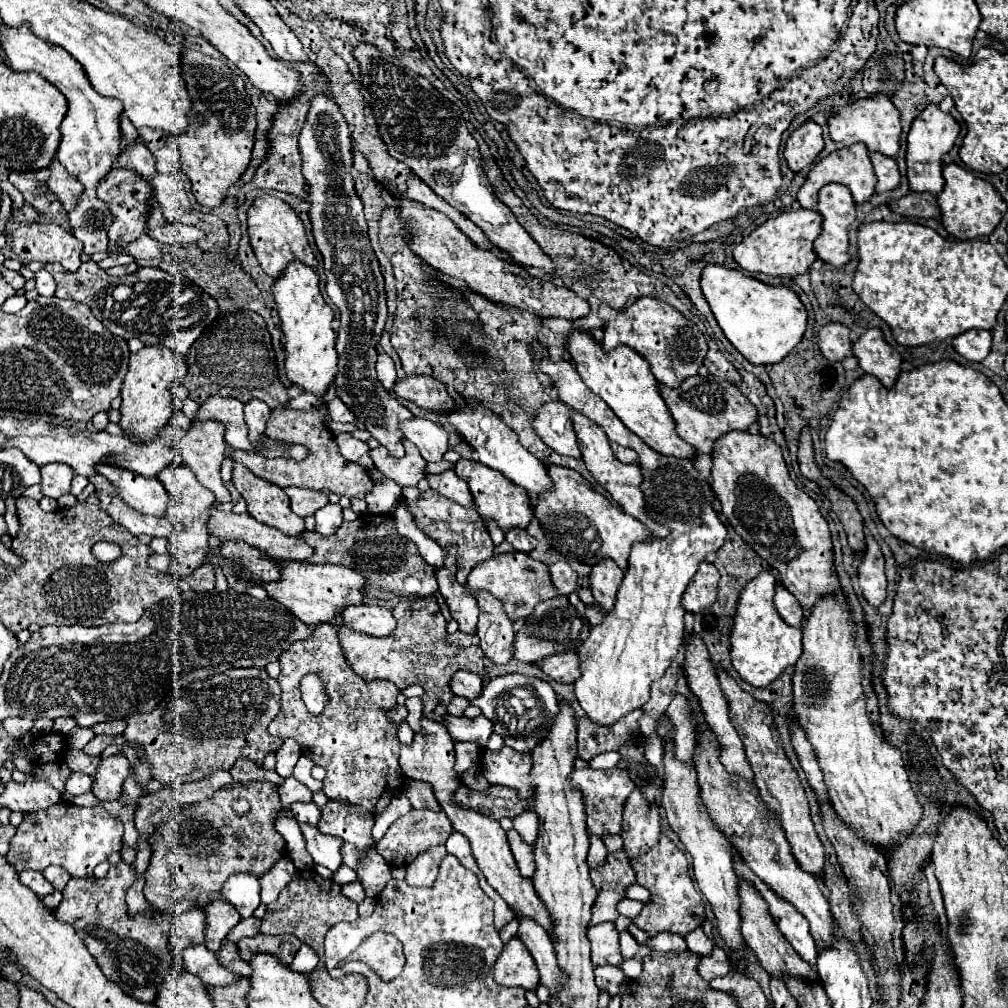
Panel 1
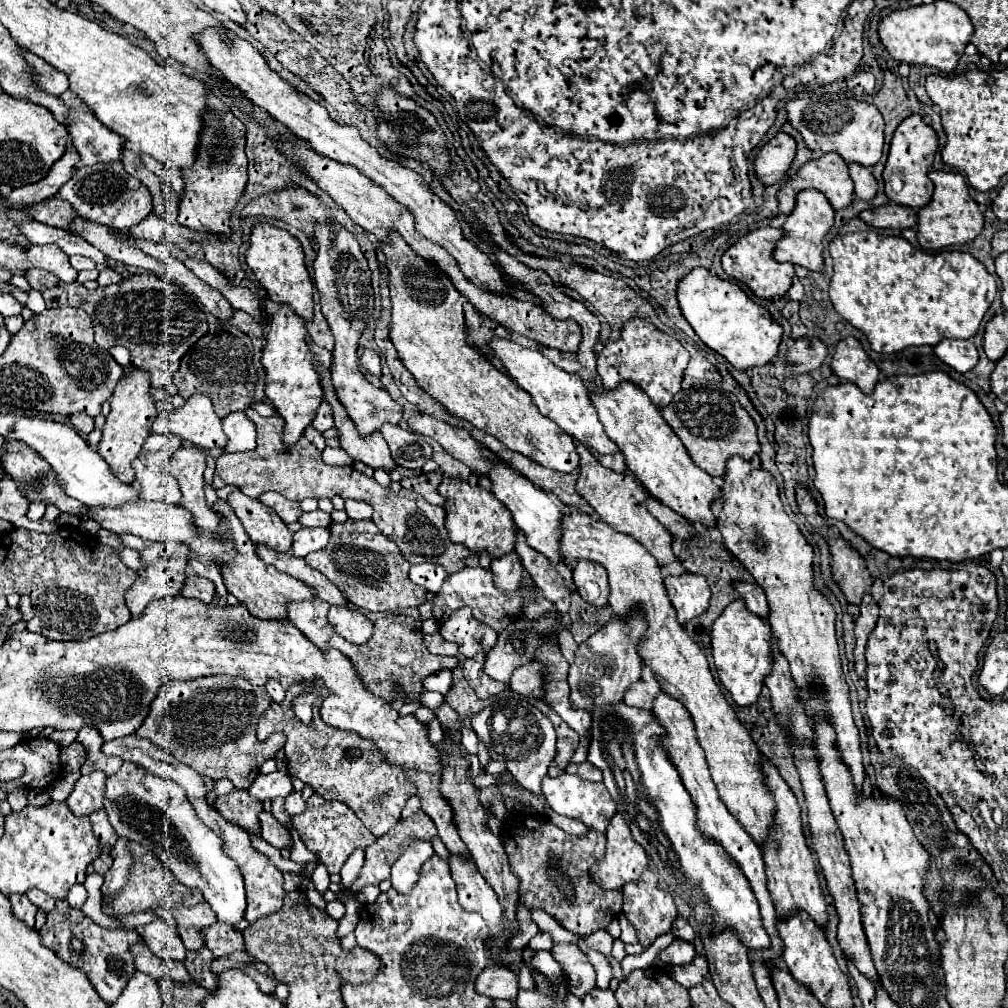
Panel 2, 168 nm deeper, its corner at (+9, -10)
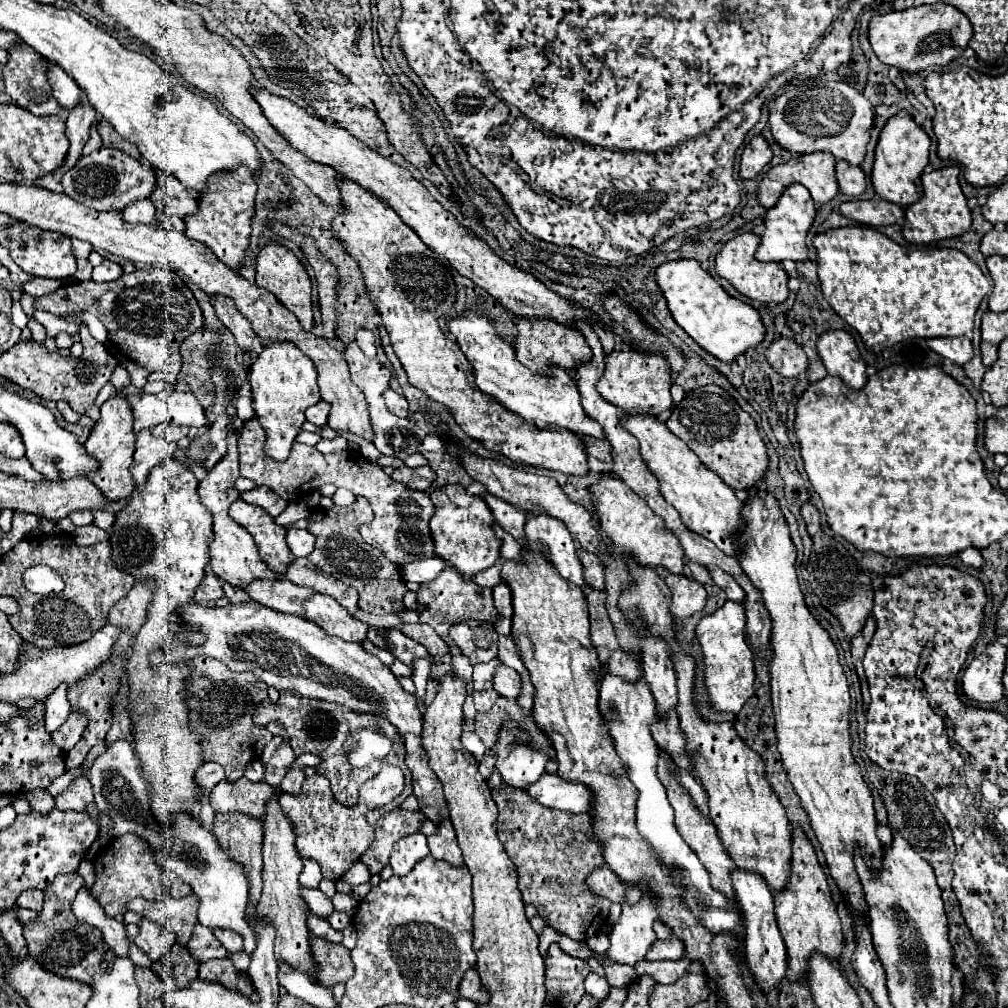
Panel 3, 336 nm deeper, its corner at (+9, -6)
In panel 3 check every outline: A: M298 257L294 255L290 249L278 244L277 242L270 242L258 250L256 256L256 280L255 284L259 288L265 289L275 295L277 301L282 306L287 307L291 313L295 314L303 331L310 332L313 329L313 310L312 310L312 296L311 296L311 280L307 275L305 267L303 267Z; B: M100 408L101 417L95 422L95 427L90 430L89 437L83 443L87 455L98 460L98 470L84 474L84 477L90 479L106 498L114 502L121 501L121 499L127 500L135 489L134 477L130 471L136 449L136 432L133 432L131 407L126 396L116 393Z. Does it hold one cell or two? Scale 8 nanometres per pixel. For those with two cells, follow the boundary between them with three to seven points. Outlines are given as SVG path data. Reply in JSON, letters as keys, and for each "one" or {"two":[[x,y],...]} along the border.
{"A":"one","B":"one"}

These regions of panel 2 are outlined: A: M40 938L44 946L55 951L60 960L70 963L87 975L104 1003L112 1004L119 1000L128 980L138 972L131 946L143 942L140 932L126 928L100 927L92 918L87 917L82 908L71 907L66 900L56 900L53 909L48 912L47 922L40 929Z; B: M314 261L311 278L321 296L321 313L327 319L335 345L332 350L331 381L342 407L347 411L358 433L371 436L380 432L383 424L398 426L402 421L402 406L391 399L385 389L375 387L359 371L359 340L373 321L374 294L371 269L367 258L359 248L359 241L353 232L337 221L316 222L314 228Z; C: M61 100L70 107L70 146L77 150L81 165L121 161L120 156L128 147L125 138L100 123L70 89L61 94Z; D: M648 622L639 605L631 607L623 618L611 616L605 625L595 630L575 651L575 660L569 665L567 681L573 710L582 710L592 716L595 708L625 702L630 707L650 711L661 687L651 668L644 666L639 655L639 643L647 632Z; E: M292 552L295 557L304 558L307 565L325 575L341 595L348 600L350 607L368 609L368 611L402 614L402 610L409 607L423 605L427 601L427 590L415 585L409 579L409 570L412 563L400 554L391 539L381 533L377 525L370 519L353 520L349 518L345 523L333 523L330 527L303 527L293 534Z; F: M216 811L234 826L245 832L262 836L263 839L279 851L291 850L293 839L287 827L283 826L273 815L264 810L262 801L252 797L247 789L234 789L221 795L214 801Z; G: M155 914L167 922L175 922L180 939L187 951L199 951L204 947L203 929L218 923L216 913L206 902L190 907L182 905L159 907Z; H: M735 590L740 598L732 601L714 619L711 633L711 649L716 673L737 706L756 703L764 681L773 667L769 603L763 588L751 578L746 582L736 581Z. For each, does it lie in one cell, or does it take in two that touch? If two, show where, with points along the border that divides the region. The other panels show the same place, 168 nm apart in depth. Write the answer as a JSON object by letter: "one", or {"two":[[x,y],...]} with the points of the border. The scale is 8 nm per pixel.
{"A":"one","B":"one","C":"one","D":{"two":[[644,666],[638,681],[623,695],[623,701]]},"E":{"two":[[330,527],[329,540],[326,545],[318,550],[307,553],[303,557]]},"F":{"two":[[264,810],[258,815],[260,835]]},"G":"one","H":{"two":[[740,598],[743,599],[744,605],[752,613],[767,621]]}}

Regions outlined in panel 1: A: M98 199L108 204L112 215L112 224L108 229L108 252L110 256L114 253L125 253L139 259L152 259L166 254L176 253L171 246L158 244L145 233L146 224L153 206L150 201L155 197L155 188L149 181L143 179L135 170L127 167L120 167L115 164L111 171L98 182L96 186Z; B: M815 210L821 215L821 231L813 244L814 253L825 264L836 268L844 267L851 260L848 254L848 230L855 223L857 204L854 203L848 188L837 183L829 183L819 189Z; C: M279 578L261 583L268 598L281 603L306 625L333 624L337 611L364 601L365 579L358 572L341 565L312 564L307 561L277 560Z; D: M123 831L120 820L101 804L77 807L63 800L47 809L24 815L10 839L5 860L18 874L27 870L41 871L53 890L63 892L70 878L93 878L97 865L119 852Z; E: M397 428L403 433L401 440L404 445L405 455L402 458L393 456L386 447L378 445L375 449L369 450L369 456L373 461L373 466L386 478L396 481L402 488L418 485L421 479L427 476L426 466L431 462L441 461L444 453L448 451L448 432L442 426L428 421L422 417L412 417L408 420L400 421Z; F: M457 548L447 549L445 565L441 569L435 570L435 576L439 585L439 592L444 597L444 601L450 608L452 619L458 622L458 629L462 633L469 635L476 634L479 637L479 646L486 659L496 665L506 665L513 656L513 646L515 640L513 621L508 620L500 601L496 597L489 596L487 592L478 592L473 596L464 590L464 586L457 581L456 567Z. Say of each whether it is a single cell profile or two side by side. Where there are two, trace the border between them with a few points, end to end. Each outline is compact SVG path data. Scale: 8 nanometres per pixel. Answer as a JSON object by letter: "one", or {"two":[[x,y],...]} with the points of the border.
{"A":{"two":[[144,233],[134,240],[123,244],[119,250]]},"B":"one","C":"one","D":{"two":[[41,872],[47,866],[56,864],[71,877]]},"E":{"two":[[403,438],[407,438],[417,448],[419,454],[428,464]]},"F":{"two":[[475,596],[478,608],[476,633]]}}

